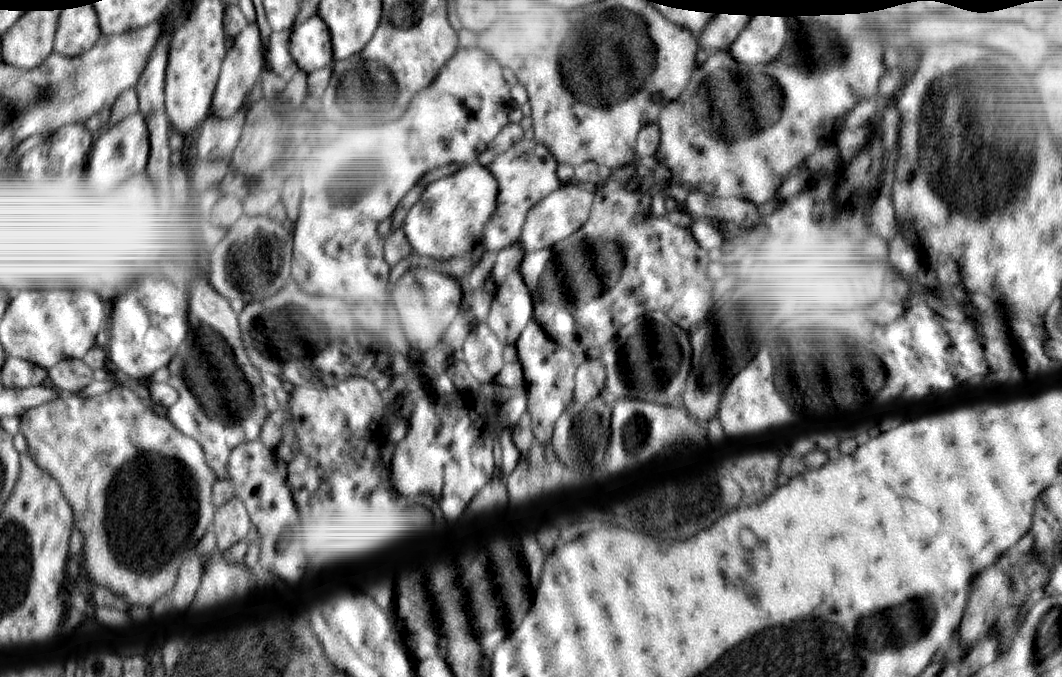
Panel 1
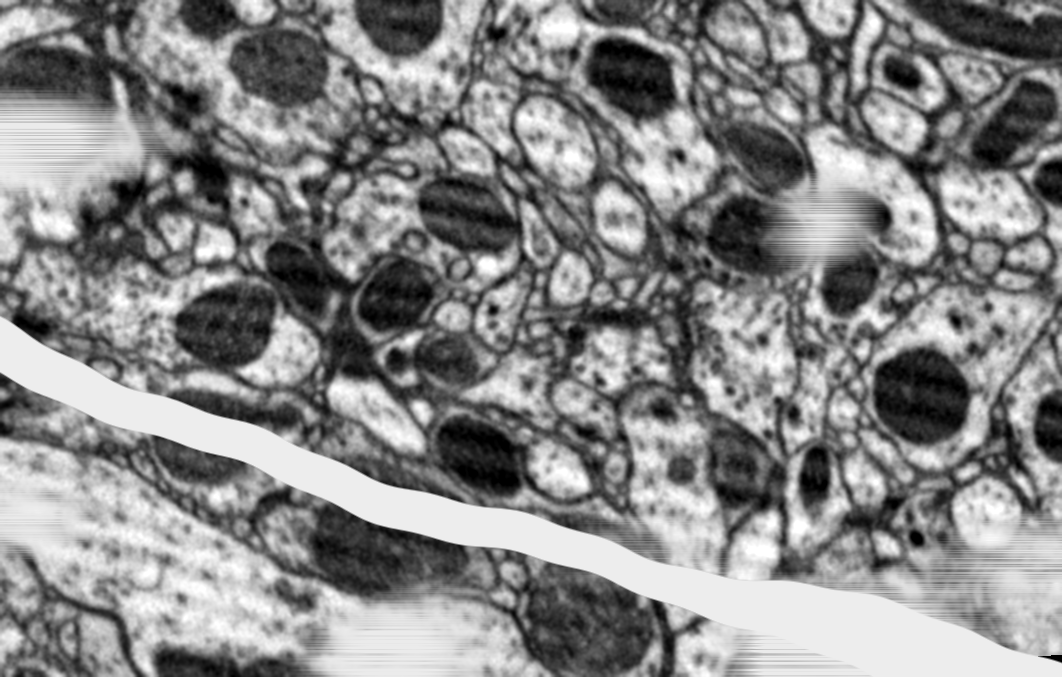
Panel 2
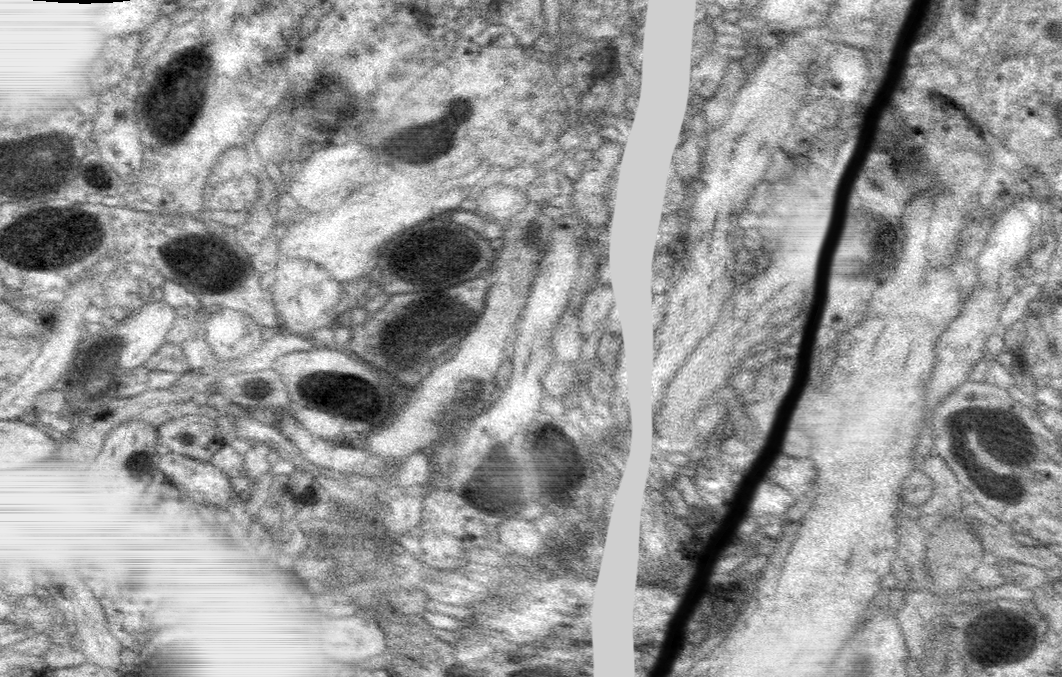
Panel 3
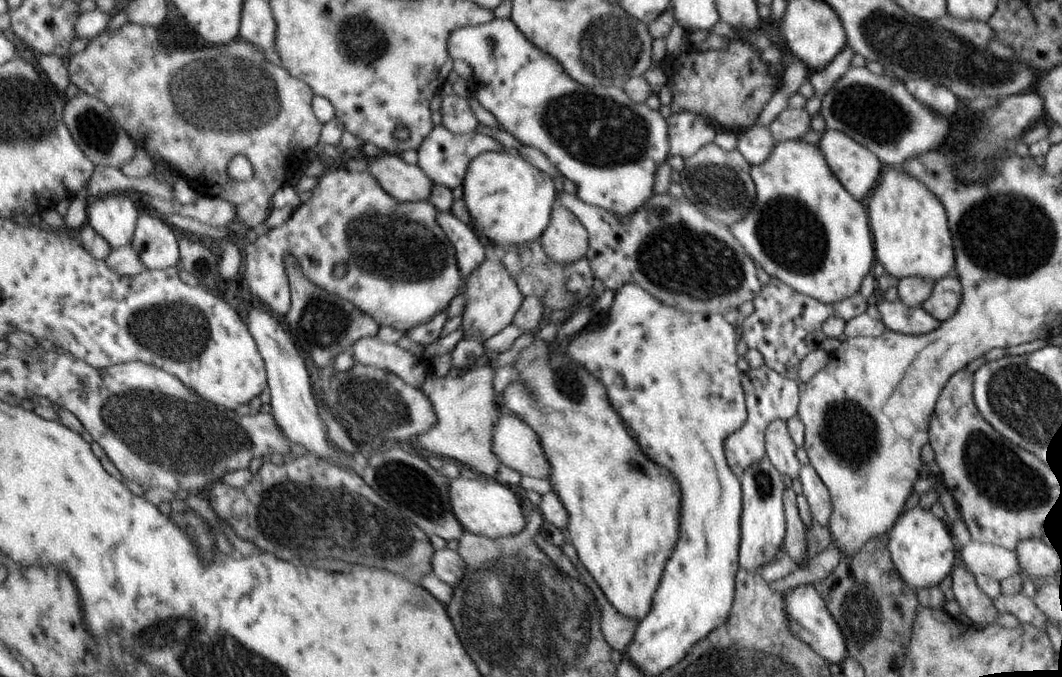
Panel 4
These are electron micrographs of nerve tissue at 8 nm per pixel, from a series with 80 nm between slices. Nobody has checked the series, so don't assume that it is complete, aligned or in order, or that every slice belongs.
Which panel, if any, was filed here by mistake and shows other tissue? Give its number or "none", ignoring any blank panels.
3

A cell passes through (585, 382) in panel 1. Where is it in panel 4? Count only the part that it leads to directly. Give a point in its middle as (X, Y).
(368, 351)

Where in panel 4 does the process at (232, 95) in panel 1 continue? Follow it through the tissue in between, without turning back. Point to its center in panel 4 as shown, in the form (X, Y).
(734, 4)

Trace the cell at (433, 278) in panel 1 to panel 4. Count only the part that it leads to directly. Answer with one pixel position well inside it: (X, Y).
(564, 240)

